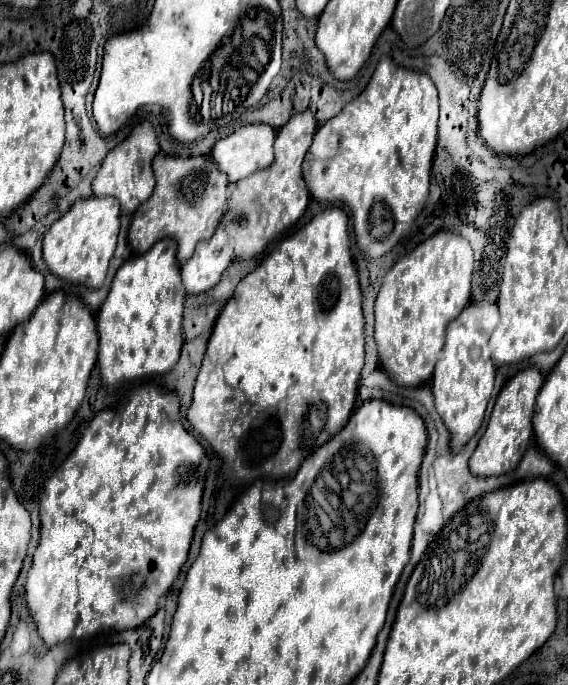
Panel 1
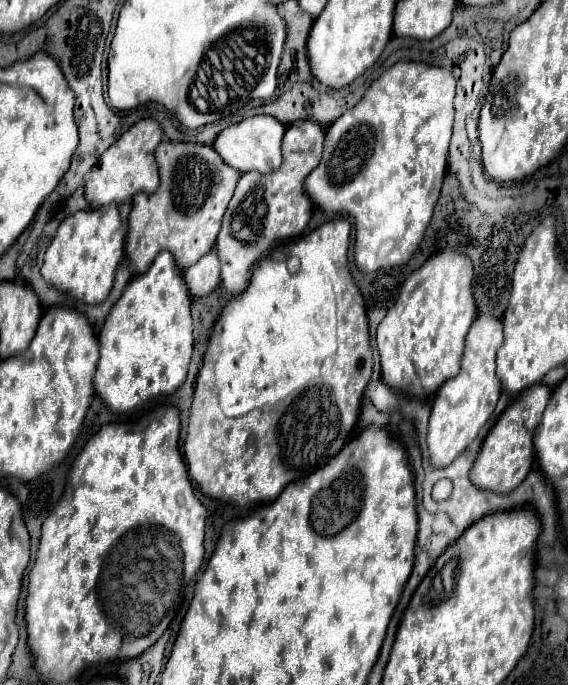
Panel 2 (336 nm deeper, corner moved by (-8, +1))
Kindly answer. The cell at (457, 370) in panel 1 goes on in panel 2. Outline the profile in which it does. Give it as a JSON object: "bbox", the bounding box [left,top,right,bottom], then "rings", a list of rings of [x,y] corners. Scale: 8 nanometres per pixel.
{"bbox":[428,315,502,467],"rings":[[[478,315],[472,323],[466,349],[462,357],[460,373],[448,379],[436,393],[430,425],[428,425],[428,451],[430,463],[434,467],[450,465],[478,435],[482,425],[494,413],[498,397],[502,393],[502,383],[496,375],[496,353],[502,347],[502,321],[494,315]]]}

